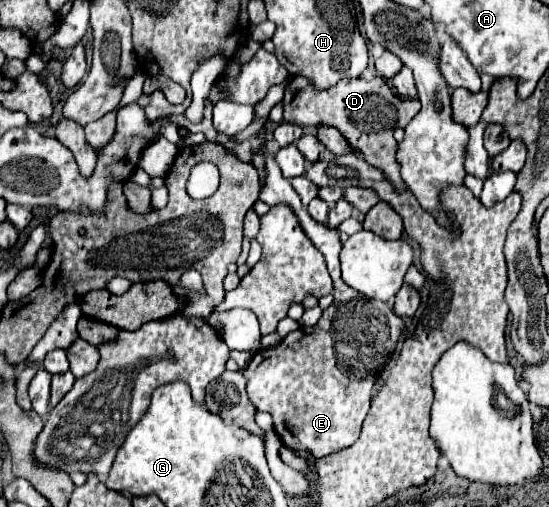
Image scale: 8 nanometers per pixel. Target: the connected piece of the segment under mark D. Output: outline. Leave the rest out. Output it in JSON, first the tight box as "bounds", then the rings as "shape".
{"bounds":[282,76,420,194],"shape":[[[294,76],[286,84],[282,104],[284,104],[286,122],[308,126],[308,128],[318,128],[318,126],[338,128],[340,134],[352,144],[352,148],[364,154],[368,164],[382,170],[382,174],[396,188],[398,194],[408,190],[406,182],[400,176],[400,164],[396,160],[398,142],[394,140],[394,130],[406,128],[408,122],[418,114],[420,102],[416,98],[408,100],[408,98],[396,96],[382,76],[376,76],[372,80],[344,78],[336,86],[320,94],[312,90],[312,84],[306,78]]]}

